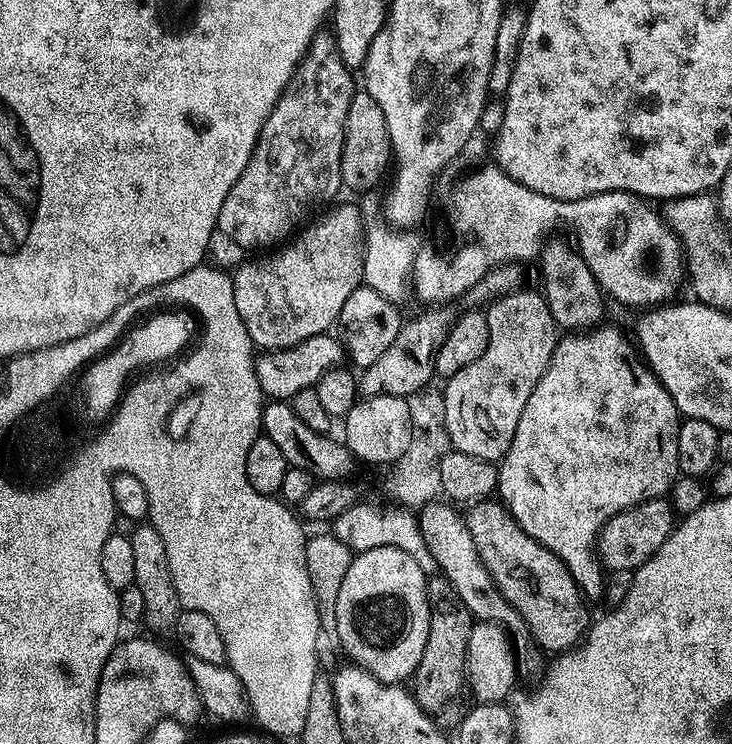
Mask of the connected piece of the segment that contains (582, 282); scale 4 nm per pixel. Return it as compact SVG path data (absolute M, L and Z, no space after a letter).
M564 244L545 245L538 258L540 276L544 279L542 295L548 302L548 309L554 318L557 329L568 334L584 334L595 329L604 316L606 297L601 292L592 271L579 256L579 253Z

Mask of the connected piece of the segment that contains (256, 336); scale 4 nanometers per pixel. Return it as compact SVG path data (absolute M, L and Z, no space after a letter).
M339 204L313 219L282 250L257 255L257 260L245 259L231 273L234 306L238 306L238 314L257 349L264 348L260 350L268 354L283 352L306 342L306 338L325 335L331 329L328 327L339 321L346 298L361 287L366 223L354 205Z

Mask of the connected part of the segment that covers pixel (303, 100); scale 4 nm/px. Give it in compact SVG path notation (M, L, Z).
M328 30L317 32L308 55L292 77L288 89L280 96L270 118L264 123L260 141L252 151L246 170L240 175L238 182L230 186L230 194L226 194L226 202L222 202L222 210L218 214L219 231L234 238L238 246L245 250L268 250L273 246L283 245L301 225L311 221L314 214L325 206L331 205L337 199L335 196L342 192L340 167L346 110L350 110L350 98L358 90L357 81L355 84L352 76L353 71L342 62L336 48L335 35Z

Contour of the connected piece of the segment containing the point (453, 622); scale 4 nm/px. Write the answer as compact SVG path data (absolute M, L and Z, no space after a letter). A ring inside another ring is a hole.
M442 574L427 577L426 598L432 611L430 618L430 634L426 638L426 646L422 650L422 658L414 673L416 688L414 695L421 707L428 712L440 726L459 725L465 711L464 692L466 696L466 650L470 642L470 630L474 617L458 598L458 590L450 586L450 582Z

